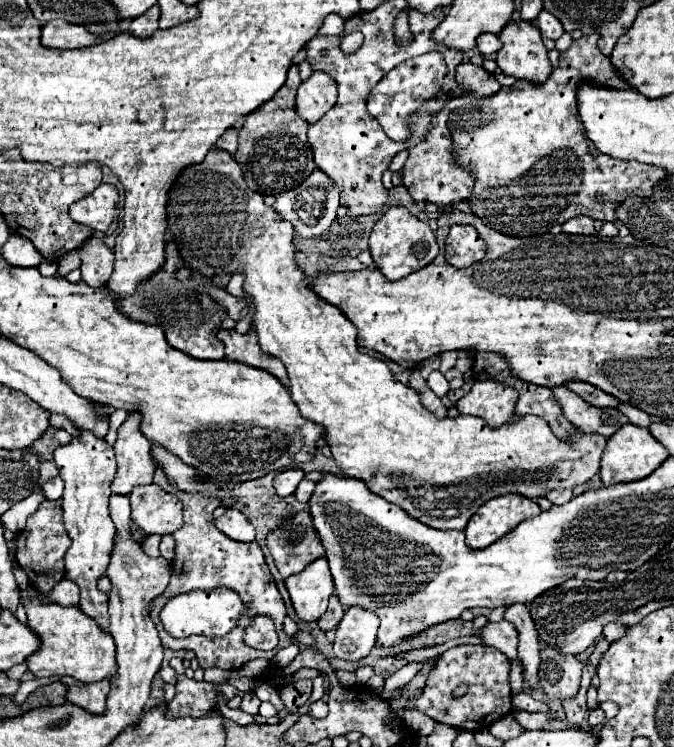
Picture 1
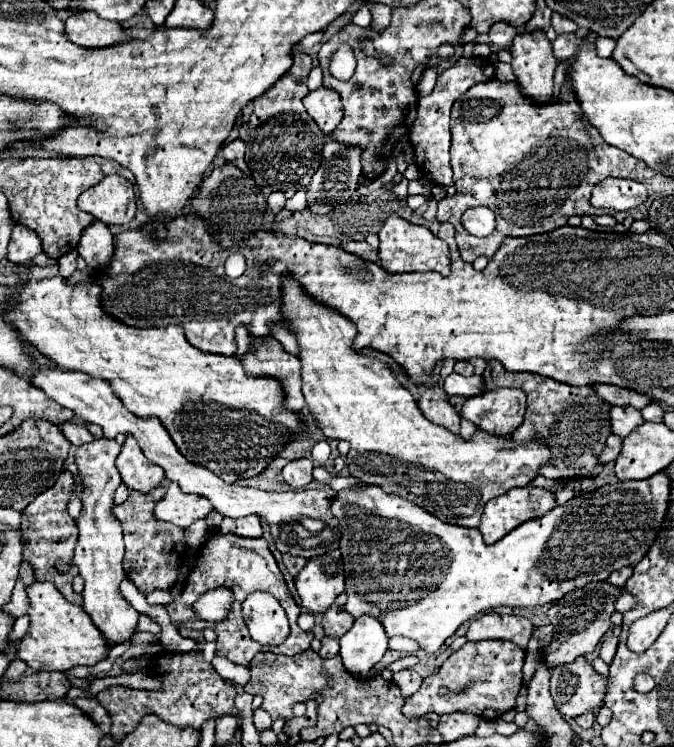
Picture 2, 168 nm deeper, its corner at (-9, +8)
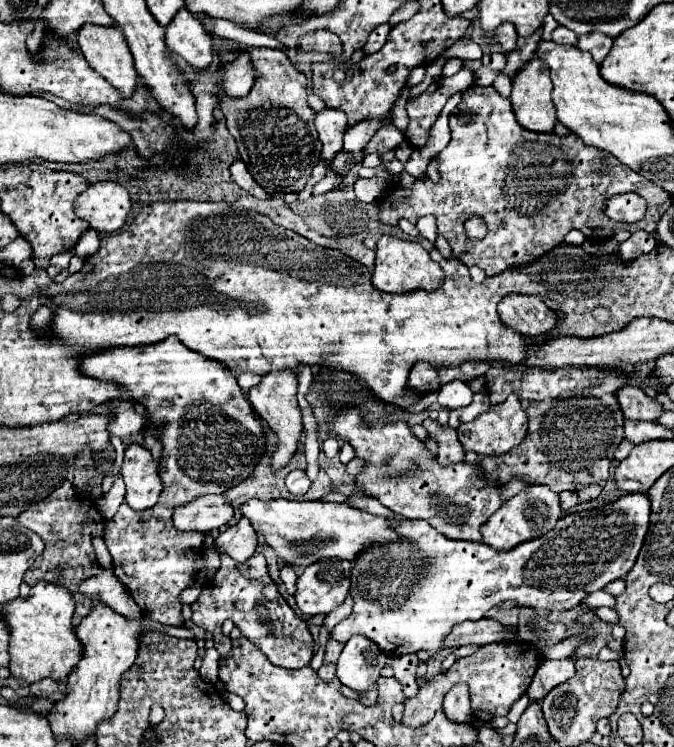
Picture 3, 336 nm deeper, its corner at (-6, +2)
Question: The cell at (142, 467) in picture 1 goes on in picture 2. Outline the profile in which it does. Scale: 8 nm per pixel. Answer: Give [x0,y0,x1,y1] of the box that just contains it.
[116,436,164,492]

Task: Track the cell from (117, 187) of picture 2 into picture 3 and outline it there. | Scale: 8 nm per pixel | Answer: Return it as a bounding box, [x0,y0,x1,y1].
[73,182,131,234]

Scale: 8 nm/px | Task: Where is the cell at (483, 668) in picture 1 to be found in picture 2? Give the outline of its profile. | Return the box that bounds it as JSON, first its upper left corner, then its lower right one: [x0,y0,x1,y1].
[404,640,524,720]

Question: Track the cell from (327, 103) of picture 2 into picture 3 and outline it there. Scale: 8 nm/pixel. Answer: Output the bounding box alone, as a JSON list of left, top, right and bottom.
[315,108,347,162]

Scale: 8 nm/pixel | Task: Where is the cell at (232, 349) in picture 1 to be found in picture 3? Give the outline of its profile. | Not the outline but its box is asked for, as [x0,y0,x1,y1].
[249,370,303,470]

